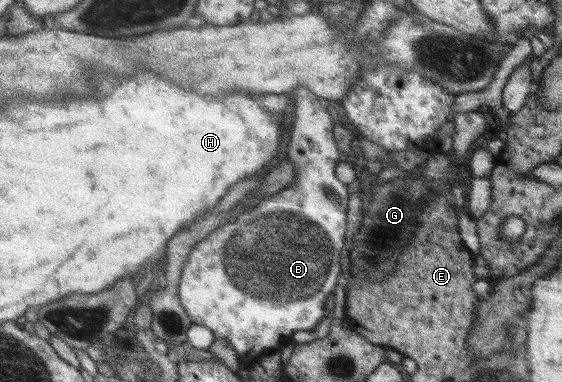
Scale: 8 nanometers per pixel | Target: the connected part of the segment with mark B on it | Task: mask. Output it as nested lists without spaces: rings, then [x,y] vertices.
[[[297,86],[292,89],[294,100],[290,105],[293,109],[293,125],[291,125],[291,137],[287,145],[287,159],[286,162],[294,165],[295,175],[292,177],[291,183],[286,185],[281,191],[270,194],[266,200],[257,204],[254,208],[249,209],[248,212],[239,215],[235,221],[225,223],[225,225],[213,230],[207,234],[205,239],[198,241],[195,247],[189,252],[187,261],[183,266],[179,281],[178,281],[178,296],[180,297],[181,305],[191,318],[193,325],[201,325],[211,329],[215,339],[225,339],[233,351],[237,353],[239,361],[245,364],[250,364],[257,361],[259,357],[267,354],[267,351],[279,350],[279,337],[285,341],[293,335],[293,331],[314,331],[317,323],[321,321],[321,317],[325,315],[325,297],[331,295],[331,291],[335,289],[337,277],[339,277],[339,253],[343,249],[343,239],[345,235],[345,221],[347,221],[347,201],[349,201],[349,193],[347,187],[335,177],[335,165],[339,163],[338,147],[335,147],[336,139],[333,139],[333,121],[329,117],[329,113],[321,107],[321,103],[315,99],[315,94],[305,86]]]

